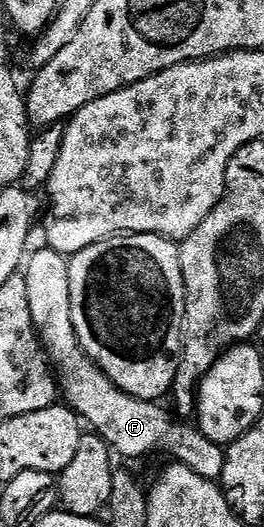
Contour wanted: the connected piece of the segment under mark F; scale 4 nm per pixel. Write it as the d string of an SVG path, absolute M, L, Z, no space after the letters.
M50 249L32 250L25 259L25 285L29 293L29 313L44 352L55 372L58 390L70 407L94 434L106 441L116 456L139 459L150 451L168 451L176 463L184 463L200 477L222 480L226 452L220 444L209 441L198 426L170 419L155 401L126 395L85 353L73 329L73 309L69 305L68 260Z

